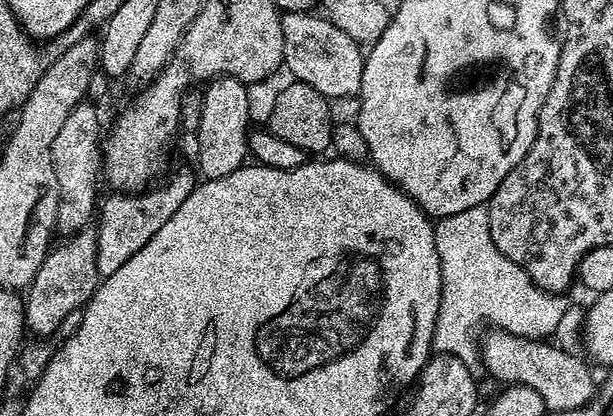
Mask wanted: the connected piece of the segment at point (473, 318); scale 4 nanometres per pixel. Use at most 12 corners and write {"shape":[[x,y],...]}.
{"shape":[[486,205],[434,227],[431,341],[471,368],[484,328],[532,340],[567,314],[493,244]]}

